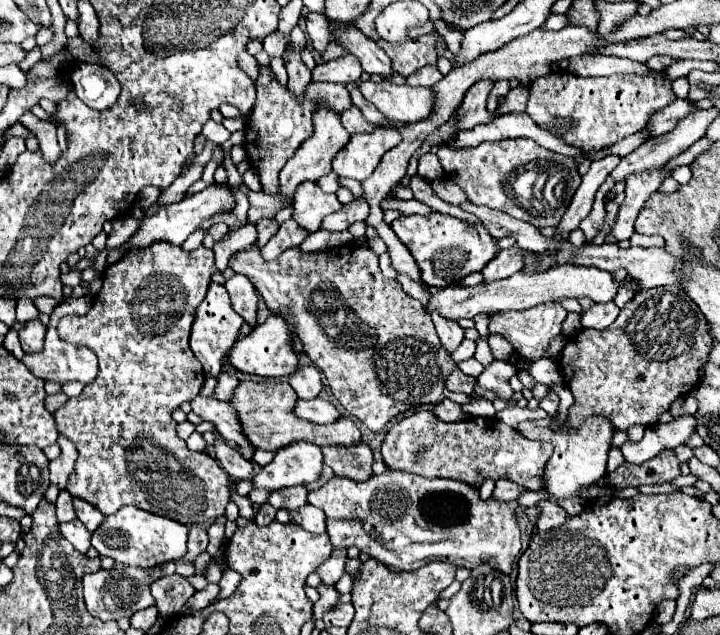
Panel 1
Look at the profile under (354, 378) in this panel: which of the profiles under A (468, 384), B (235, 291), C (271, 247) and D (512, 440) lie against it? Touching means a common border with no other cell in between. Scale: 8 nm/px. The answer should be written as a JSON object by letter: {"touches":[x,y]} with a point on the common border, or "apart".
{"A":{"touches":[448,376]},"B":{"touches":[249,280]},"C":{"touches":[278,256]},"D":{"touches":[397,418]}}

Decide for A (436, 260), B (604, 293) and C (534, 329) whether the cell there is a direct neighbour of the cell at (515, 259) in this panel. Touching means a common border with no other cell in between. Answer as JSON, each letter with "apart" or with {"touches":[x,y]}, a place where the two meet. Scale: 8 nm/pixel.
{"A":{"touches":[490,260]},"B":{"touches":[502,278]},"C":"apart"}

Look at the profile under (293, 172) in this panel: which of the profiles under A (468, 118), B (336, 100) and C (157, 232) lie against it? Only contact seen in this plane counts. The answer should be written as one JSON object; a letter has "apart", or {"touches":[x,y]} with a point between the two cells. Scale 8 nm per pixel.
{"A":"apart","B":{"touches":[304,140]},"C":"apart"}

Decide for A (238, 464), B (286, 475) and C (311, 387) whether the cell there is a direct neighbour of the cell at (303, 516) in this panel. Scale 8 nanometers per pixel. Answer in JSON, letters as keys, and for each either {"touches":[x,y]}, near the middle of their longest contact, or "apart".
{"A":"apart","B":"apart","C":"apart"}

